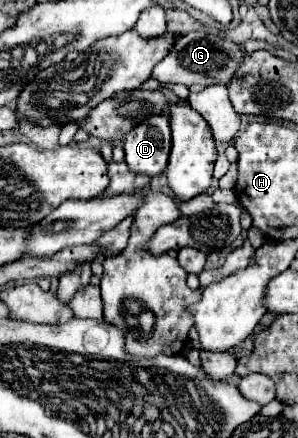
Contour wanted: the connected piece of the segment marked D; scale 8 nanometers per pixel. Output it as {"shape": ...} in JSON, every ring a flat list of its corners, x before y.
{"shape":[[159,113,145,119,125,135,125,163,133,173,157,177,165,167,171,151,169,115]]}

